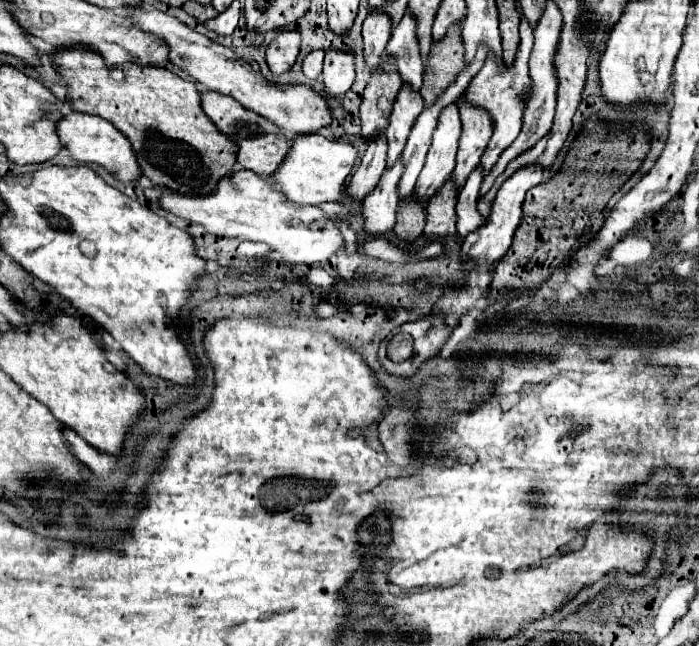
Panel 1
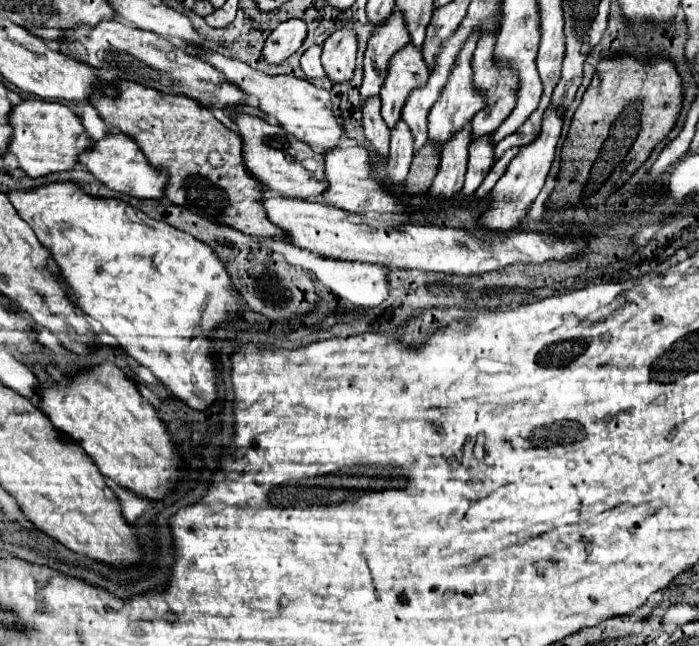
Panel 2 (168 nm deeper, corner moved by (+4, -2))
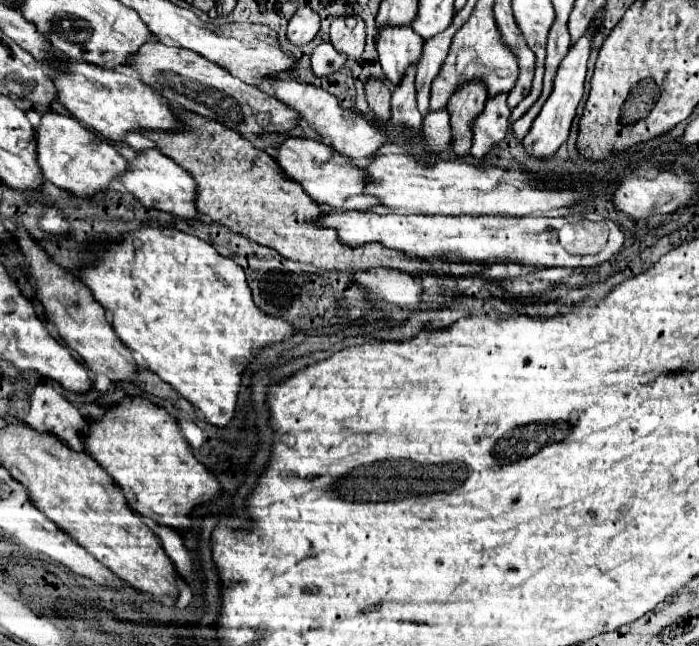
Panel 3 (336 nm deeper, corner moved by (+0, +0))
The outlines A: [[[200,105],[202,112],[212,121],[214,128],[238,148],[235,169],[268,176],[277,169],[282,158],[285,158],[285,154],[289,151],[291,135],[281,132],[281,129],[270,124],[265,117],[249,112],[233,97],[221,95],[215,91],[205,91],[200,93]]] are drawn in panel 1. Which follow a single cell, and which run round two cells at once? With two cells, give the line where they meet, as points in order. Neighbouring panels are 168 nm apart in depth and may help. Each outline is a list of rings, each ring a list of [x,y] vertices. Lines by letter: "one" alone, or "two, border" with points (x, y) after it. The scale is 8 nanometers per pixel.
A: one

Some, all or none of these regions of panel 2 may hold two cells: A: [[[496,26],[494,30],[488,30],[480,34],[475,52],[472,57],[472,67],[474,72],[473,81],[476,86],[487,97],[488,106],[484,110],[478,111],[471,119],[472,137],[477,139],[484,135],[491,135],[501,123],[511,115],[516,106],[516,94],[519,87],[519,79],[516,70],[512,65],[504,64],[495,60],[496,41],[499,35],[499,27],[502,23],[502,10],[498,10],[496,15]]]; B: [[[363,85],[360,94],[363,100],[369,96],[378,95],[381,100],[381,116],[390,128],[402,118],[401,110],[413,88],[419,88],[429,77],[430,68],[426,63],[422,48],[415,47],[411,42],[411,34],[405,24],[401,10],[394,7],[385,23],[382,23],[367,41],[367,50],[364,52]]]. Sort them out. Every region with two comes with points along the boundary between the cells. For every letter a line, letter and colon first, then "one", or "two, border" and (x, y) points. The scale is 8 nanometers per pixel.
A: one
B: two, border (410, 42), (407, 42), (388, 60), (384, 80), (378, 92), (379, 95)

